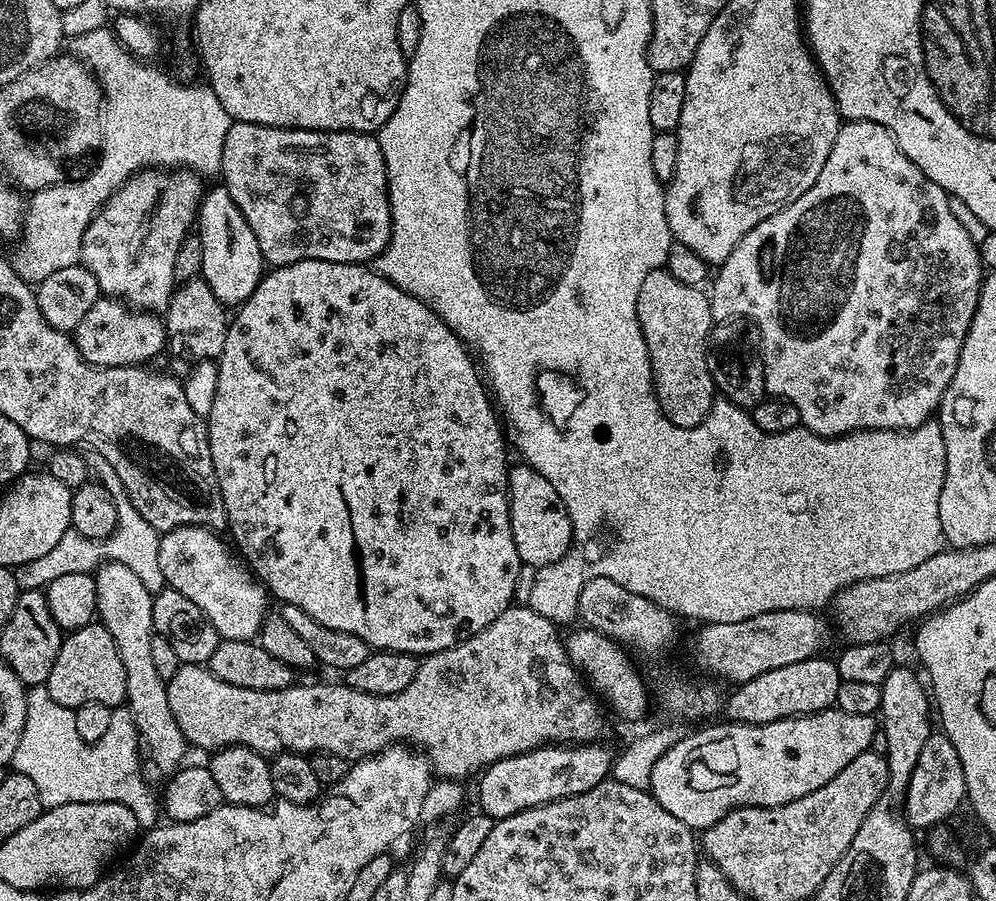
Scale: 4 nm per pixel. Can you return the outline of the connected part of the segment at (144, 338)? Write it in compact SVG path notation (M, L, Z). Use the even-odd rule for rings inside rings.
M101 295L94 306L90 306L86 318L78 322L74 339L86 363L99 368L144 366L166 348L164 321L157 313L141 312L139 308L131 308L124 301L106 295Z

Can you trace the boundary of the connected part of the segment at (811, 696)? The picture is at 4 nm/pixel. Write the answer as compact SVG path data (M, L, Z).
M817 654L802 662L793 662L790 666L778 666L778 670L766 670L766 674L758 674L758 678L750 678L750 682L737 684L726 696L729 721L738 724L765 724L775 720L785 720L791 716L809 716L812 712L823 712L833 707L838 694L841 679L836 669L835 659L823 660L823 655Z

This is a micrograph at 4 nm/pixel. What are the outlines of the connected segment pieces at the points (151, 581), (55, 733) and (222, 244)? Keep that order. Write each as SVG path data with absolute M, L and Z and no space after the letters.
M85 447L82 455L88 462L89 469L93 471L97 483L100 483L111 498L114 499L115 509L118 510L118 522L115 530L103 541L86 539L78 531L68 529L62 534L61 541L47 554L34 558L33 562L23 563L13 569L15 581L21 591L39 591L61 575L78 574L95 571L103 562L118 561L119 564L129 566L130 570L142 580L142 584L151 592L158 593L166 586L166 580L159 562L159 544L161 533L150 526L146 518L130 502L129 495L125 492L122 478L115 473L114 468L98 450Z
M32 686L27 693L26 726L18 750L14 750L11 767L26 774L38 786L45 809L78 802L118 802L134 810L141 829L155 828L162 808L142 771L142 745L127 707L113 708L110 730L98 742L88 744L78 734L78 726L74 726L73 709L54 702L47 687Z
M223 186L209 187L200 202L200 215L198 217L198 235L202 242L202 270L200 276L208 283L210 290L214 290L214 298L226 306L239 306L254 294L258 282L264 277L266 265L262 250L258 250L258 238L254 238L254 230L250 230L250 222L242 218L242 210L234 204L234 198Z

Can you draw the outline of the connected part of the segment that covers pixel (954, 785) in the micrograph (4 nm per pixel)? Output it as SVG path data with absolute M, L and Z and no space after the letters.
M933 730L930 738L918 753L918 766L914 766L914 774L910 774L908 789L904 792L902 815L913 830L930 830L943 823L947 816L952 816L966 800L966 778L962 774L962 758L958 758L958 750L954 750L954 742L942 730Z

